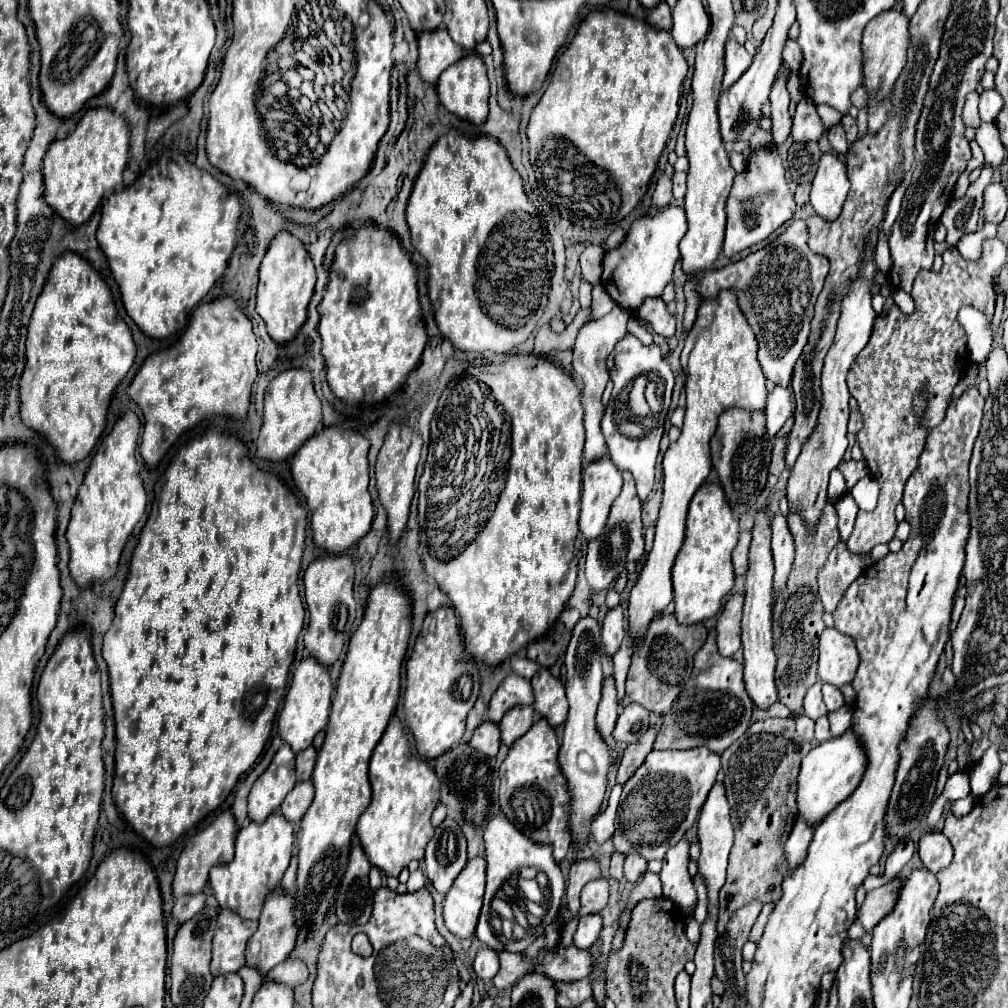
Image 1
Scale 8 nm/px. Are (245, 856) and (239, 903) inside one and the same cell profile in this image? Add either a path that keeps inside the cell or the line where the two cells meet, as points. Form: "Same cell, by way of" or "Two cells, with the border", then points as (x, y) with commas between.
Same cell, by way of (245, 891)

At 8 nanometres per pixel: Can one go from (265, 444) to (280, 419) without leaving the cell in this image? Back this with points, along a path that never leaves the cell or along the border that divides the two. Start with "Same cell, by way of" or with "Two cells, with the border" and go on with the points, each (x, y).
Same cell, by way of (273, 431)

